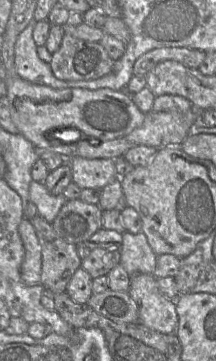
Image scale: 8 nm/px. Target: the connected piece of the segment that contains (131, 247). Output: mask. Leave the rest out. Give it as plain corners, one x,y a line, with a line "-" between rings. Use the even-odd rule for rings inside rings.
122,233
122,243
118,249
120,263
129,276
138,273
152,274
157,255
149,246
145,234

